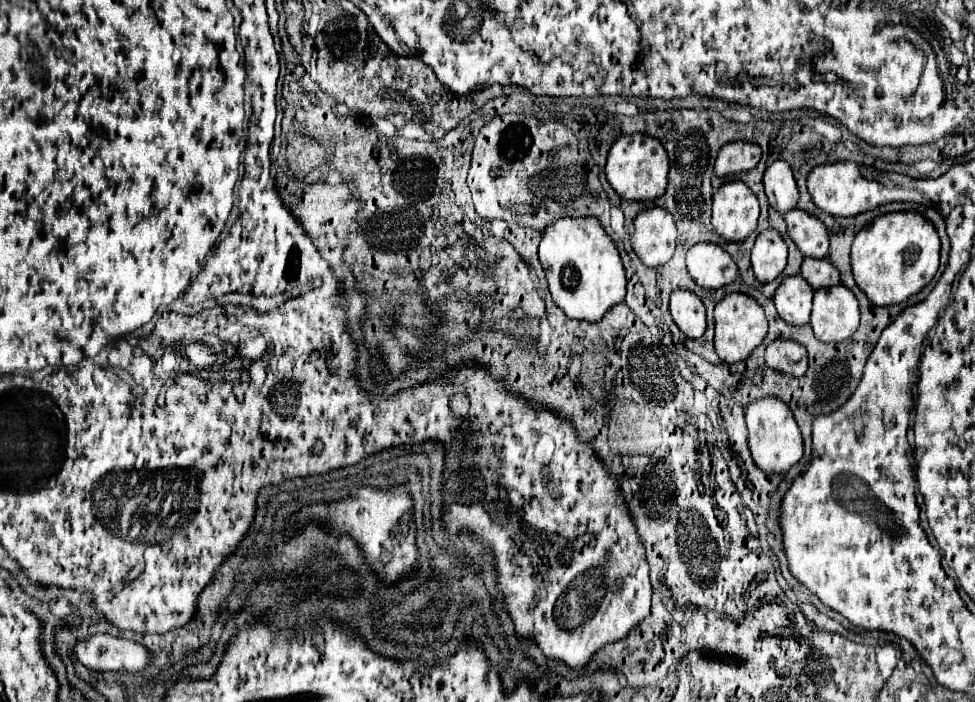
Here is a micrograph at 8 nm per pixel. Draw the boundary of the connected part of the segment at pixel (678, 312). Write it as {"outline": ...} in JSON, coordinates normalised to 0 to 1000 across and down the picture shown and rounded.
{"outline":[[[694,412],[688,420],[688,452],[698,474],[707,483],[717,483],[723,474],[723,434],[721,429],[703,412]]]}

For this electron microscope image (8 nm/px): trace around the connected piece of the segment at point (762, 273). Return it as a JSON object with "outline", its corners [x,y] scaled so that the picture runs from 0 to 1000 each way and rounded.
{"outline":[[[795,326],[778,332],[770,358],[770,380],[778,403],[795,400],[807,377],[807,349]]]}

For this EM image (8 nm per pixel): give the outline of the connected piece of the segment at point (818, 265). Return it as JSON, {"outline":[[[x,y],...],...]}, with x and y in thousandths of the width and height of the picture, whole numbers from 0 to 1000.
{"outline":[[[826,369],[822,392],[834,412],[848,412],[863,403],[861,386],[848,369]]]}

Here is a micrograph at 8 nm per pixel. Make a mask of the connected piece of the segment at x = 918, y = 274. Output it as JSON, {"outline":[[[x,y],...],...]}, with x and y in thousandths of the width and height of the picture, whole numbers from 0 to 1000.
{"outline":[[[922,301],[922,303],[912,303],[899,309],[893,321],[885,323],[875,343],[873,355],[873,377],[875,377],[875,392],[879,409],[889,420],[889,426],[897,434],[918,434],[924,429],[930,429],[932,423],[941,420],[947,409],[955,403],[955,397],[961,392],[963,383],[963,355],[965,343],[963,335],[953,312],[949,312],[943,303],[936,301]]]}

